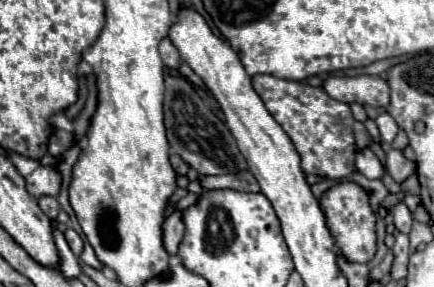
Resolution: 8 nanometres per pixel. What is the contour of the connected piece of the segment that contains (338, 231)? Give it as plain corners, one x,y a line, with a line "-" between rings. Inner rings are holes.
343,183
337,185
333,189
329,189
323,197
321,197
321,209
327,217
327,225
331,229
333,239
337,241
341,253
349,259
349,261
357,261
357,263
367,263
373,253
375,253
375,215
369,207
367,201
367,193
355,185
355,183

